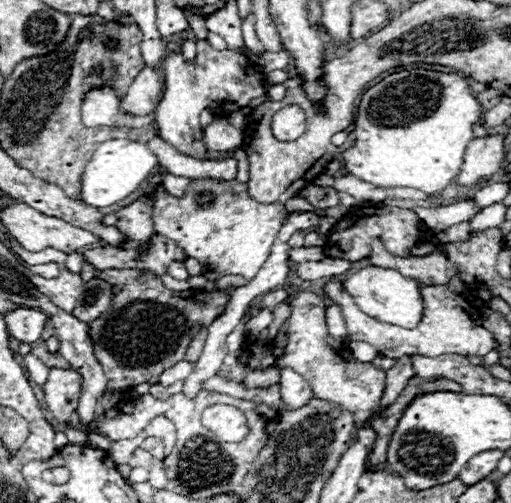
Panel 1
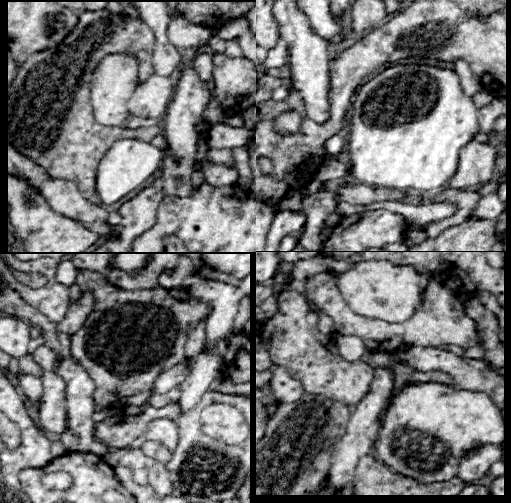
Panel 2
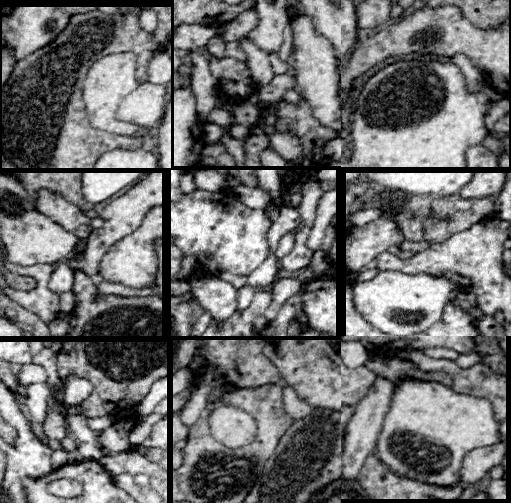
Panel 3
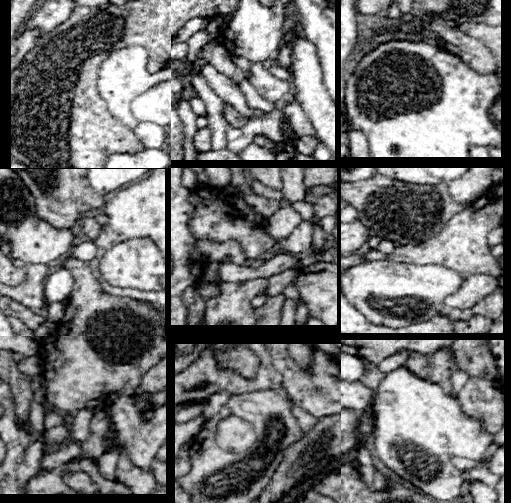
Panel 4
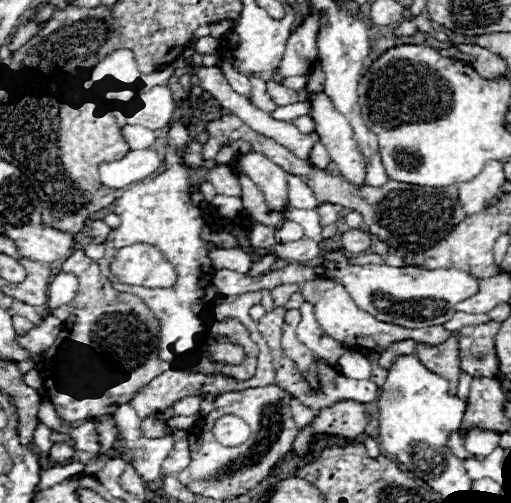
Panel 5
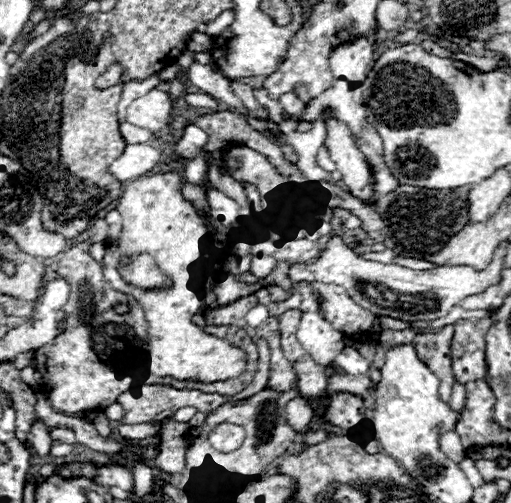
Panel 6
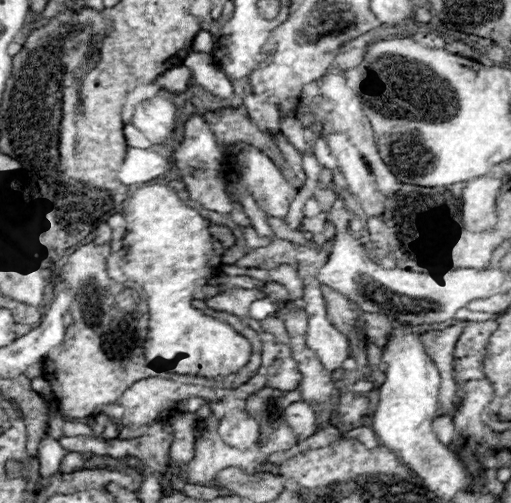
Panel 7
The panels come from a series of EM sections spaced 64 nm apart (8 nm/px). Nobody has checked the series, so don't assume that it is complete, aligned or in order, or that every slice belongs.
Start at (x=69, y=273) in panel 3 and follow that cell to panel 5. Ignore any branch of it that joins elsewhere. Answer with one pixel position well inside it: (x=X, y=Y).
(x=63, y=288)

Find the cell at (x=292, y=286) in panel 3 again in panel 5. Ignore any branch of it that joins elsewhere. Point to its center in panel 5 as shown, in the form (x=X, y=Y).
(x=281, y=295)

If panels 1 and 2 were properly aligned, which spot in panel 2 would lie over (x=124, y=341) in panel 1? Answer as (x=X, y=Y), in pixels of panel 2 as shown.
(x=116, y=348)

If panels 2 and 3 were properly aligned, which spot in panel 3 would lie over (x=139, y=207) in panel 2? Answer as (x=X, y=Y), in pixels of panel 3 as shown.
(x=123, y=211)

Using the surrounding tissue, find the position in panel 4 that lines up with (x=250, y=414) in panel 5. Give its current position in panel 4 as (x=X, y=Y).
(x=255, y=422)

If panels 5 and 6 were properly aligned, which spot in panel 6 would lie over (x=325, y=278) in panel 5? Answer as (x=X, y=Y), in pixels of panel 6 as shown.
(x=325, y=276)

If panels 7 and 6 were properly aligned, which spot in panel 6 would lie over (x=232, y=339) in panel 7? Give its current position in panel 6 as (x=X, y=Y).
(x=229, y=352)

